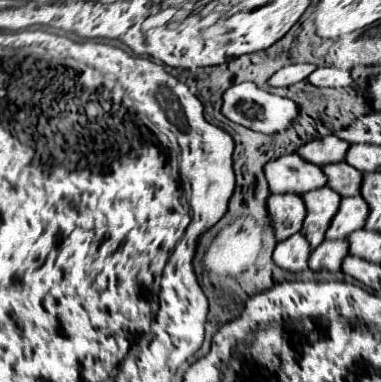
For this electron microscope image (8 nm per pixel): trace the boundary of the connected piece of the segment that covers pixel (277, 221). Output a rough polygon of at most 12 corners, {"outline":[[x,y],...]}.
{"outline":[[294,193],[270,195],[276,241],[302,229],[306,205]]}

